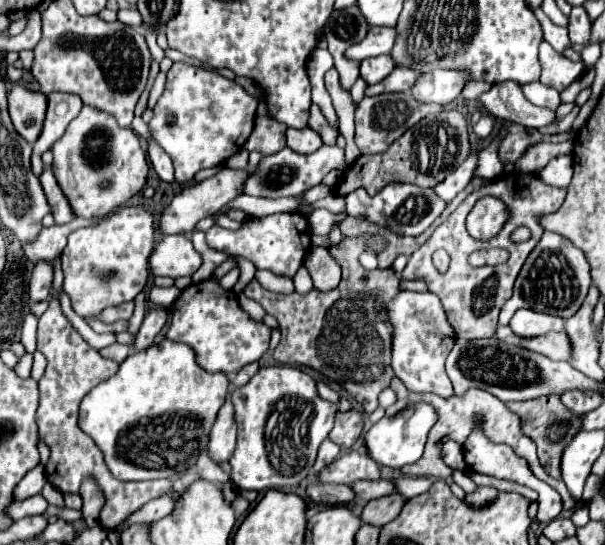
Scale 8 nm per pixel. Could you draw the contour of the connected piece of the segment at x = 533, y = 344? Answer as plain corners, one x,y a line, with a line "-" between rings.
550,331
550,333
534,337
534,339
524,339
522,347
530,349
534,353
546,355
554,361
570,361
570,353
572,353
572,343
568,341
566,331
560,331
560,333

